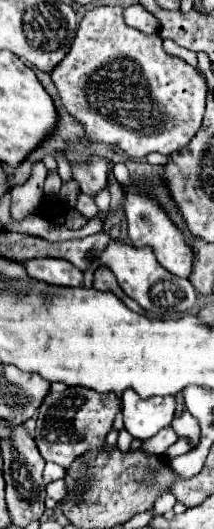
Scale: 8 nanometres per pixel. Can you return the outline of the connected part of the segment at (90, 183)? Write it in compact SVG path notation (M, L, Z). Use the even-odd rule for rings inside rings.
M98 157L98 161L94 161L94 165L72 165L72 173L74 173L74 179L78 181L80 189L88 195L94 195L96 191L100 191L106 185L108 161L102 161L102 157Z

